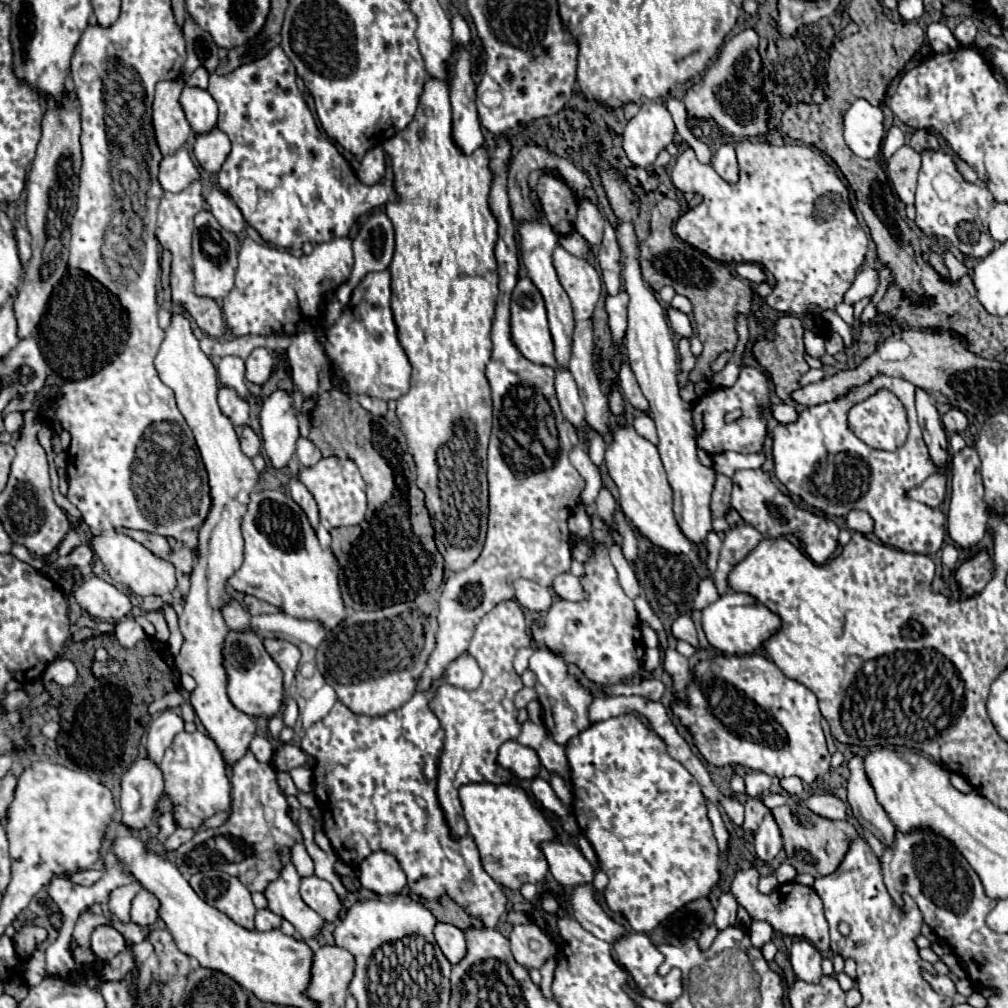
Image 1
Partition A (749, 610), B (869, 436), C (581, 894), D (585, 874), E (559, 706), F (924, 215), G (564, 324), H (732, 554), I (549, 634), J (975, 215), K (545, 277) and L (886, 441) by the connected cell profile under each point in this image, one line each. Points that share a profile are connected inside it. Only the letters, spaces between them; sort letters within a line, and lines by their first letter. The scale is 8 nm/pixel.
A
B L
C
D
E
F J
G K
H
I

